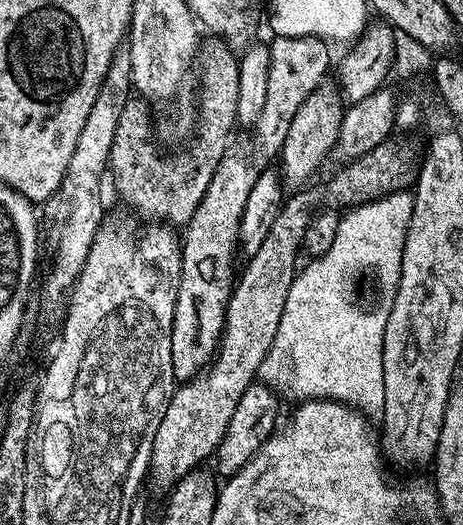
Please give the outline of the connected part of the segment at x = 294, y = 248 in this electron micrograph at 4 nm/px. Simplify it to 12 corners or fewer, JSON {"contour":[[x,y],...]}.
{"contour":[[388,141],[284,198],[231,288],[214,359],[153,437],[162,493],[214,456],[277,337],[313,209],[408,188]]}

